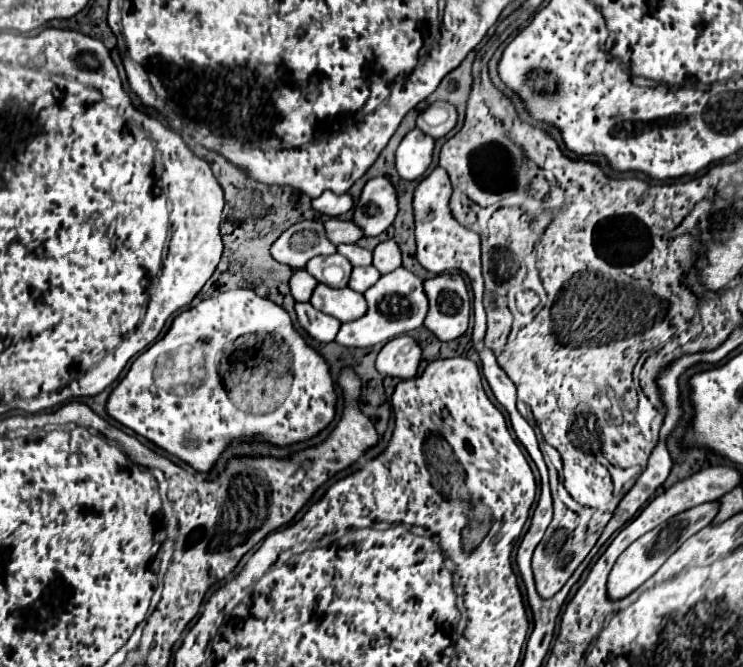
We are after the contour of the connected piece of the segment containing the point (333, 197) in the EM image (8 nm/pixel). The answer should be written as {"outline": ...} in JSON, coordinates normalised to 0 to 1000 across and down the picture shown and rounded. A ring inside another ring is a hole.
{"outline":[[[437,286],[427,298],[421,298],[421,313],[429,319],[437,319],[443,325],[456,325],[456,322],[467,319],[472,310],[475,310],[475,298],[470,289],[454,292],[448,286]]]}

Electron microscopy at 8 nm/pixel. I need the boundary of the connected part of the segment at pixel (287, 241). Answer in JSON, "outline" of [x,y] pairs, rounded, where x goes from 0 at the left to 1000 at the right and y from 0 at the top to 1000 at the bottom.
{"outline":[[[402,331],[365,367],[367,388],[394,403],[408,403],[416,388],[448,382],[451,376],[454,373],[440,358],[432,331]]]}

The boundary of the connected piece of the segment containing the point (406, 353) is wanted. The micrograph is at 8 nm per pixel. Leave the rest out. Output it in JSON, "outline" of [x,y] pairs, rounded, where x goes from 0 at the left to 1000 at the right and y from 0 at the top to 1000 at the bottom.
{"outline":[[[540,502],[534,508],[526,508],[510,526],[505,550],[513,562],[553,568],[561,562],[564,538],[567,538],[567,520],[561,517],[561,511],[550,502]]]}

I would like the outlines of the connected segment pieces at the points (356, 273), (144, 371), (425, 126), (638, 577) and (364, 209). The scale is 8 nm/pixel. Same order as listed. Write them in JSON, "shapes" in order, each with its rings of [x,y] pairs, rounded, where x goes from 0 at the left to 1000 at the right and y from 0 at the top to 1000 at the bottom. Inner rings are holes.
{"shapes":[[[[497,397],[497,400],[478,400],[475,409],[472,409],[472,418],[470,418],[470,430],[475,436],[491,439],[510,415],[513,415],[513,409],[502,397]]],[[[316,433],[281,445],[238,472],[222,505],[192,526],[152,583],[144,601],[144,619],[211,670],[279,709],[311,658],[357,658],[370,667],[389,667],[427,652],[448,631],[451,598],[454,589],[443,547],[394,493],[386,466],[338,433]],[[306,496],[319,499],[316,508],[303,505]],[[249,526],[254,526],[254,535],[246,532]]],[[[596,151],[580,156],[561,175],[561,190],[585,208],[602,202],[612,190],[612,184],[615,184],[612,160]]],[[[946,754],[946,757],[938,757],[917,772],[908,772],[903,775],[898,784],[890,784],[884,787],[882,793],[876,793],[873,799],[863,802],[857,811],[852,811],[830,838],[830,844],[825,847],[822,859],[820,859],[820,868],[817,868],[817,892],[820,898],[838,898],[844,895],[847,889],[852,889],[860,877],[865,877],[895,841],[903,829],[908,829],[927,805],[933,805],[935,799],[941,799],[941,793],[952,790],[962,769],[965,769],[965,754]]],[[[518,265],[497,268],[475,310],[475,334],[489,352],[505,355],[515,349],[534,322],[532,280]]]]}

